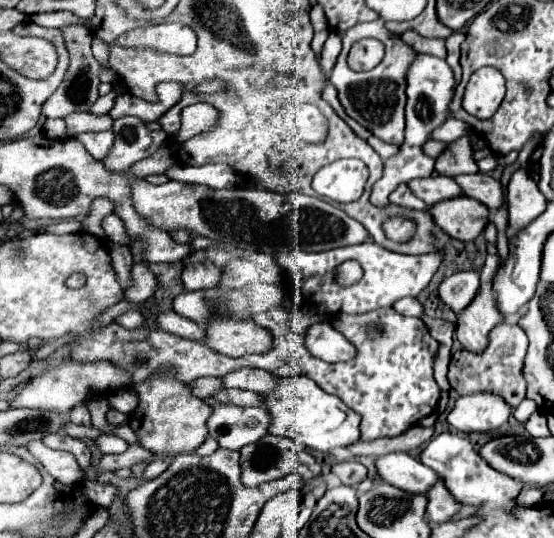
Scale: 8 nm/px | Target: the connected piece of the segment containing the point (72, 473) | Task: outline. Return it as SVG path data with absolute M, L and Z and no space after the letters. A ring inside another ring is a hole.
M40 440L30 442L28 450L32 452L32 456L36 460L40 460L40 464L46 468L46 472L50 476L54 476L58 482L62 484L74 484L80 482L84 478L76 458L70 452L62 452L62 450L52 450L48 446L44 446Z

